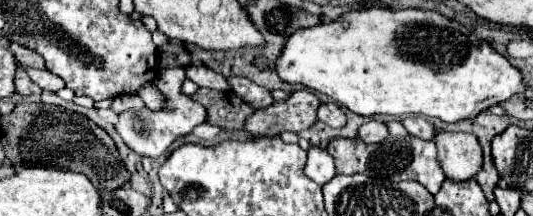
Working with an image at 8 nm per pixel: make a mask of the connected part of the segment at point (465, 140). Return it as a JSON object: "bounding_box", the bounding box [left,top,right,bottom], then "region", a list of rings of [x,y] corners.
{"bounding_box":[433,132,481,180],"region":[[[437,132],[433,138],[439,164],[449,180],[469,180],[481,170],[481,146],[473,134]]]}

